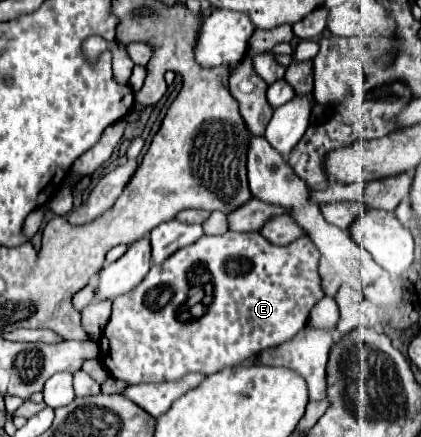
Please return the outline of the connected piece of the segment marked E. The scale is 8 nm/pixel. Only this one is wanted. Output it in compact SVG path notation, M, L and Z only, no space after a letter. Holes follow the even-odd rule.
M228 231L218 237L204 235L196 243L178 249L162 265L152 265L150 273L132 295L114 299L110 321L100 339L102 361L114 379L128 385L180 381L188 373L212 375L226 367L238 367L260 351L292 339L306 327L310 309L324 297L318 261L320 253L310 237L280 247L272 245L260 233ZM194 279L200 283L206 281L206 295L204 285L196 291L192 285Z

